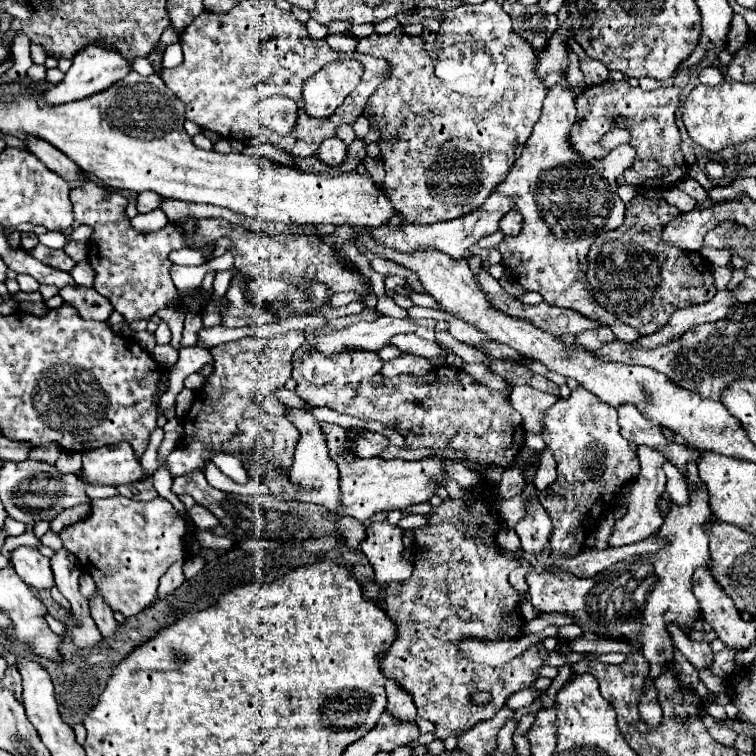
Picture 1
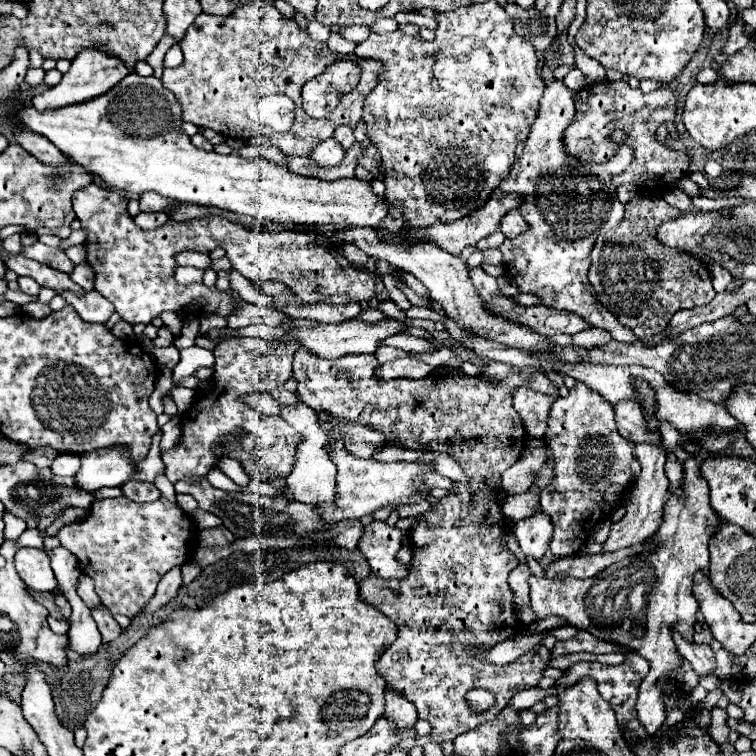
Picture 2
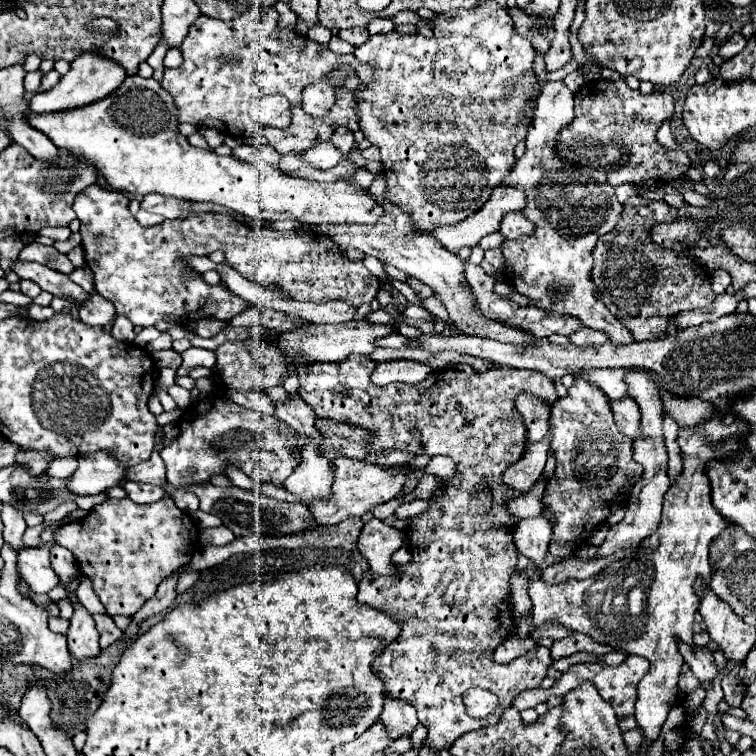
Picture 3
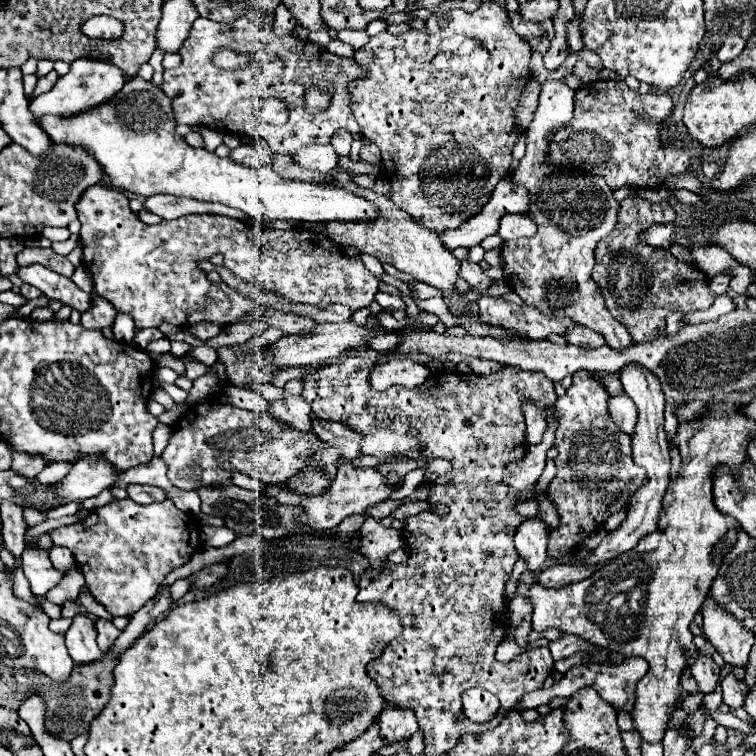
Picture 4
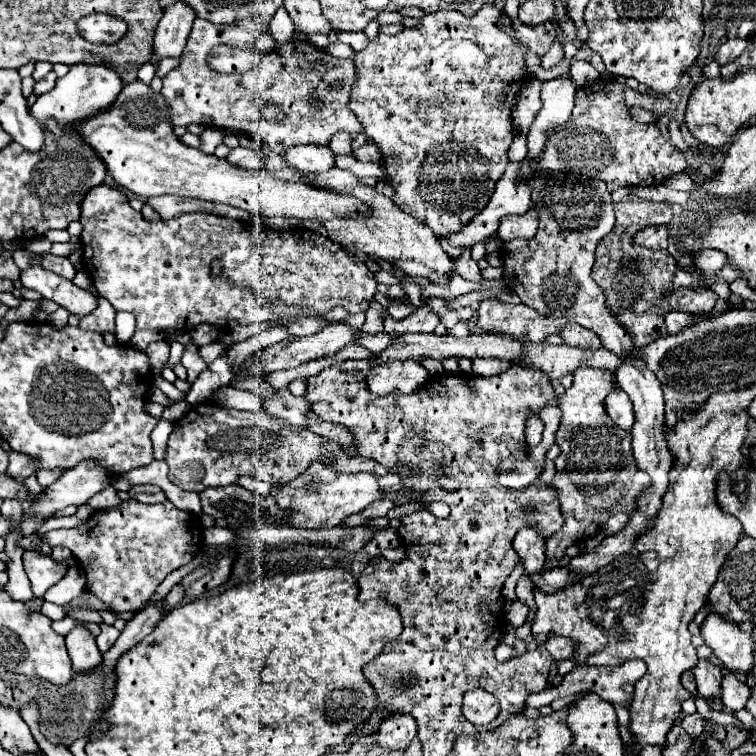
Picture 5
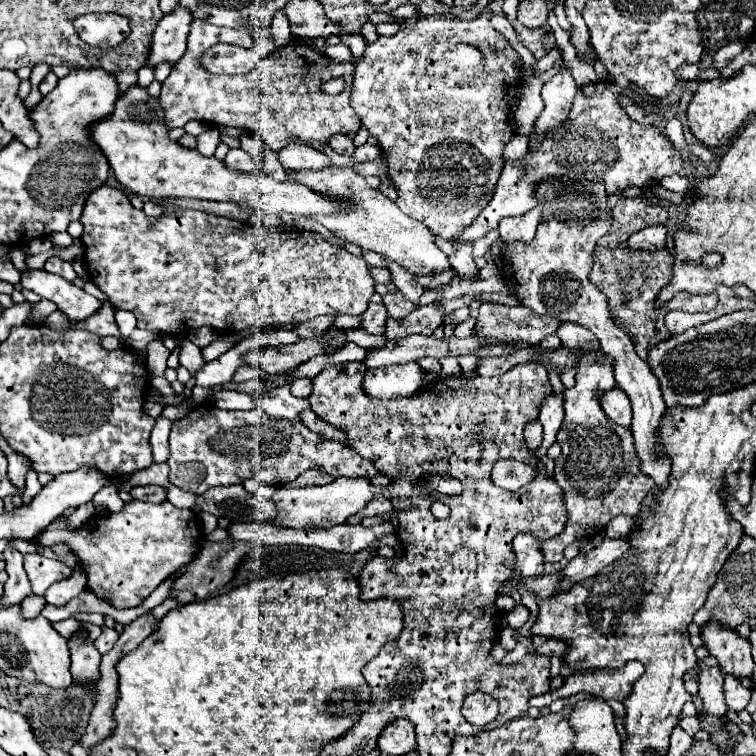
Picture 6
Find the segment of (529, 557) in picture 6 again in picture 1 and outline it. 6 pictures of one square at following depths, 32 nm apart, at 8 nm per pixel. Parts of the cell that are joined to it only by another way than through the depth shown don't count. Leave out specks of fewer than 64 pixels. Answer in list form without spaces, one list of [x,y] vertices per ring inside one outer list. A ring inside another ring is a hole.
[[[532,482],[526,484],[524,494],[528,494],[532,498],[532,502],[528,504],[526,516],[514,526],[514,532],[518,534],[524,552],[528,552],[532,556],[540,556],[550,540],[552,522],[550,522],[550,516],[542,510],[542,504],[538,502],[536,486]]]

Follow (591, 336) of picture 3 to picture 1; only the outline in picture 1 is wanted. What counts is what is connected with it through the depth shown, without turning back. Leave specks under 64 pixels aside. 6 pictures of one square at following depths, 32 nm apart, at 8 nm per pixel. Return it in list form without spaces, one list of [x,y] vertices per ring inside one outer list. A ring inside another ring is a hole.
[[[586,330],[586,332],[582,332],[582,334],[576,336],[576,342],[574,342],[574,344],[584,346],[586,350],[596,350],[596,348],[602,348],[604,344],[612,342],[612,340],[602,340],[602,338],[598,338],[598,332],[600,332],[600,330]]]

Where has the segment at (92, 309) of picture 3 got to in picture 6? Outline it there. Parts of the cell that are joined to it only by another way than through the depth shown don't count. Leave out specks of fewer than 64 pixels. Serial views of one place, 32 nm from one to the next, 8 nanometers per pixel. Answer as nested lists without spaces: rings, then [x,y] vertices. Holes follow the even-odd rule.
[[[104,302],[104,308],[100,308],[100,312],[96,316],[92,316],[92,320],[78,322],[74,328],[88,330],[88,332],[94,332],[98,336],[116,336],[116,338],[120,338],[120,330],[114,322],[114,308],[108,302]]]

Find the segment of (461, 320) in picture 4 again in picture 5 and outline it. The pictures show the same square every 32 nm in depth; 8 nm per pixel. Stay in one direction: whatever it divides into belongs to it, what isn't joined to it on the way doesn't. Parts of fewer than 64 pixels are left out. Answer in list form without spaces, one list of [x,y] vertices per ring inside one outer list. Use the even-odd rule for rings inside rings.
[[[334,166],[326,172],[306,172],[306,174],[302,174],[302,180],[304,180],[304,184],[310,184],[314,188],[350,194],[370,208],[372,214],[366,214],[366,216],[348,216],[348,218],[324,220],[324,226],[328,228],[330,238],[334,242],[338,242],[344,248],[356,246],[360,252],[376,254],[378,258],[402,268],[408,276],[428,278],[434,284],[448,284],[450,282],[450,278],[454,274],[452,258],[442,250],[438,236],[434,236],[434,232],[428,226],[420,224],[418,220],[414,220],[412,216],[402,212],[390,198],[386,198],[384,194],[378,194],[374,188],[366,186],[356,174],[352,174],[350,170],[342,170],[342,168]]]

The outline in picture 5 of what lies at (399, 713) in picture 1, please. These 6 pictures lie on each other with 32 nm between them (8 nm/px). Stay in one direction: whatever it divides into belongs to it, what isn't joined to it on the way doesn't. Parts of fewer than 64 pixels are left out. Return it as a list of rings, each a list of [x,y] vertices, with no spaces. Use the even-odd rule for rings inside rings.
[[[386,716],[380,732],[376,734],[376,742],[394,752],[394,750],[408,750],[410,742],[416,736],[416,722],[410,716]]]

